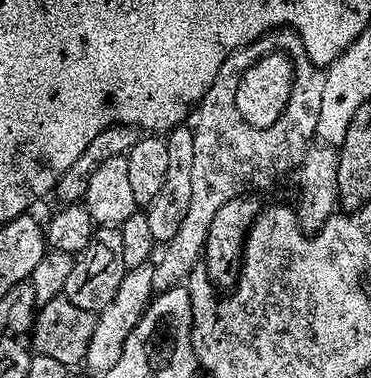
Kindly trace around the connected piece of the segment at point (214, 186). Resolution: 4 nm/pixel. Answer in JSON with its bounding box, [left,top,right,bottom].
[152,46,326,292]

